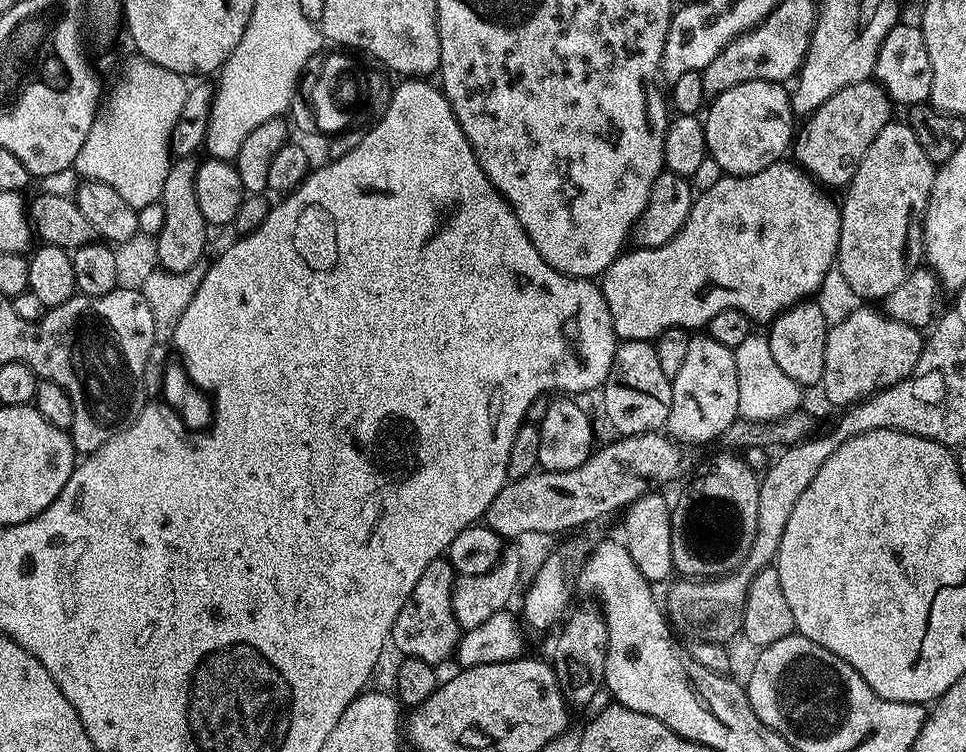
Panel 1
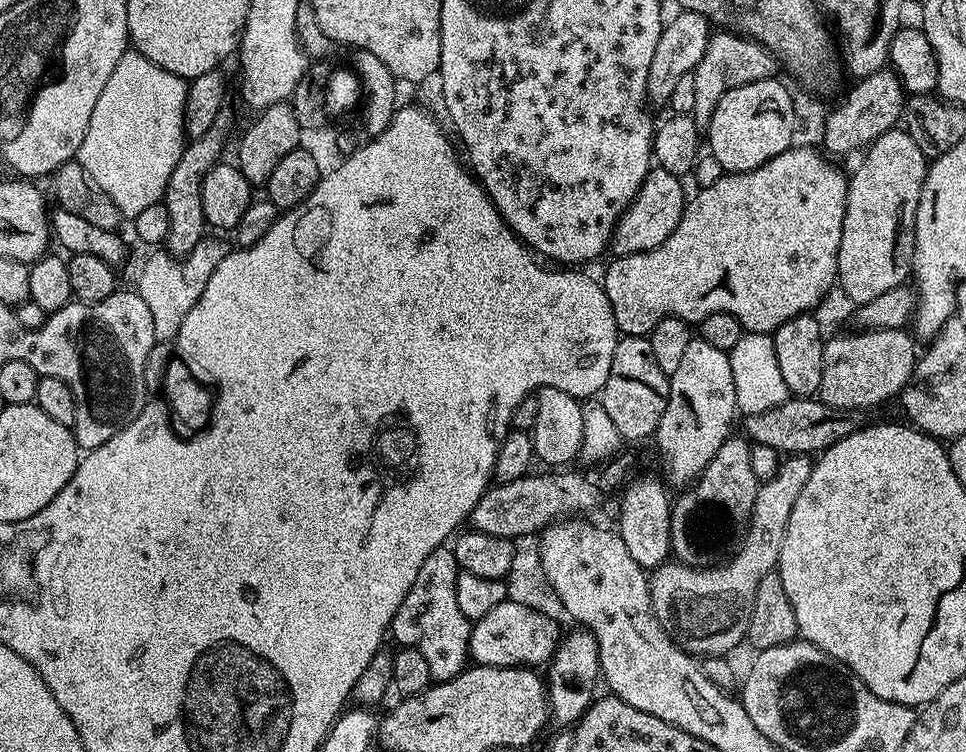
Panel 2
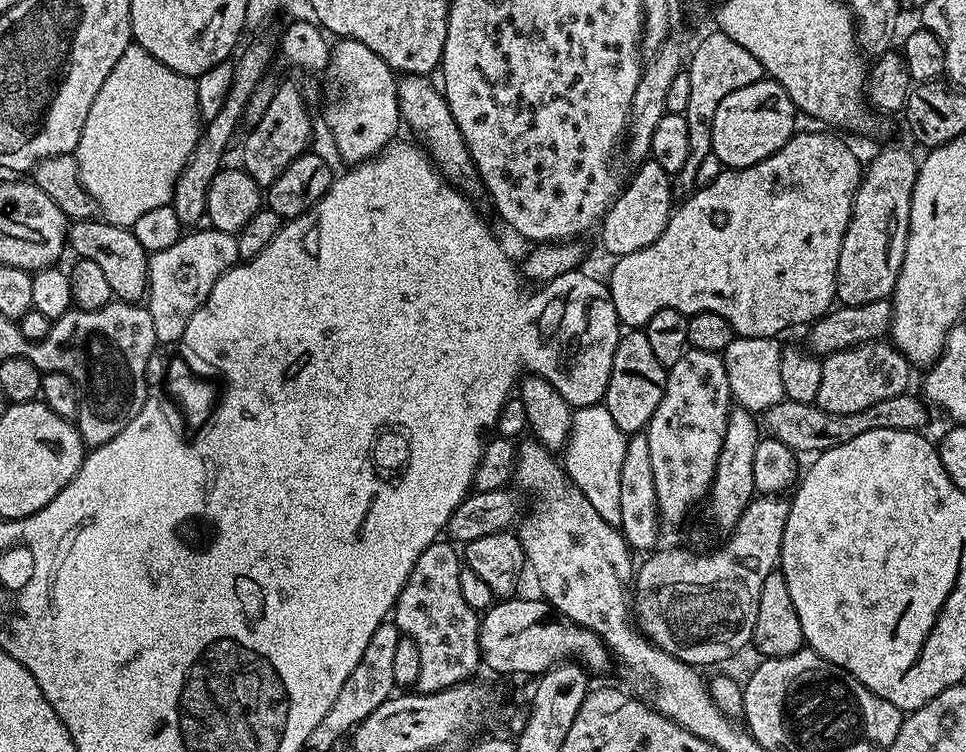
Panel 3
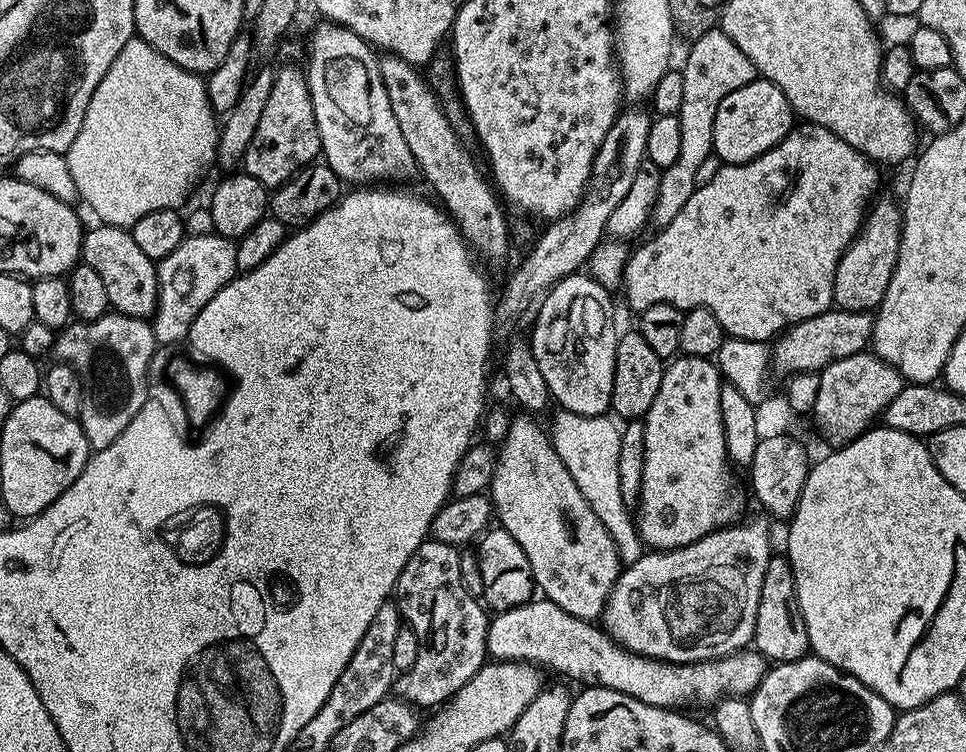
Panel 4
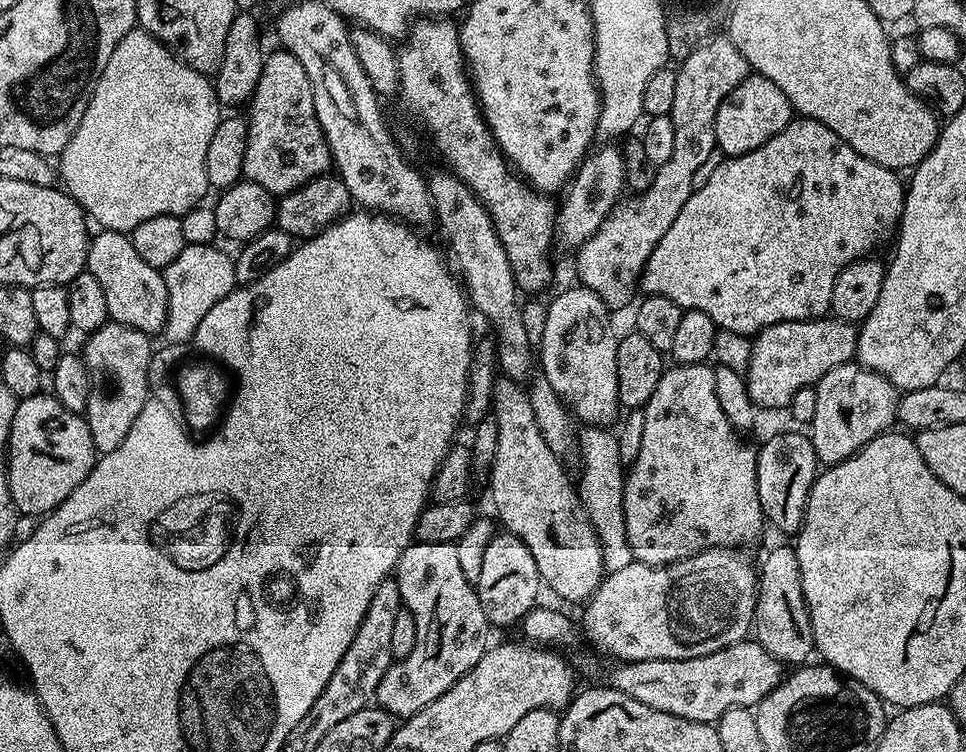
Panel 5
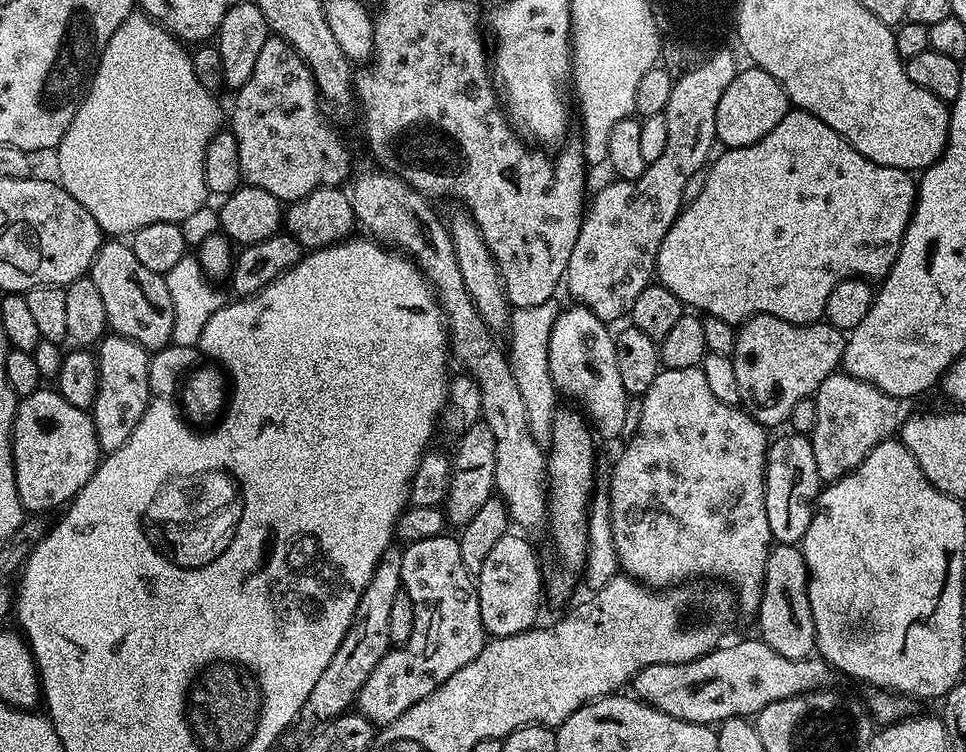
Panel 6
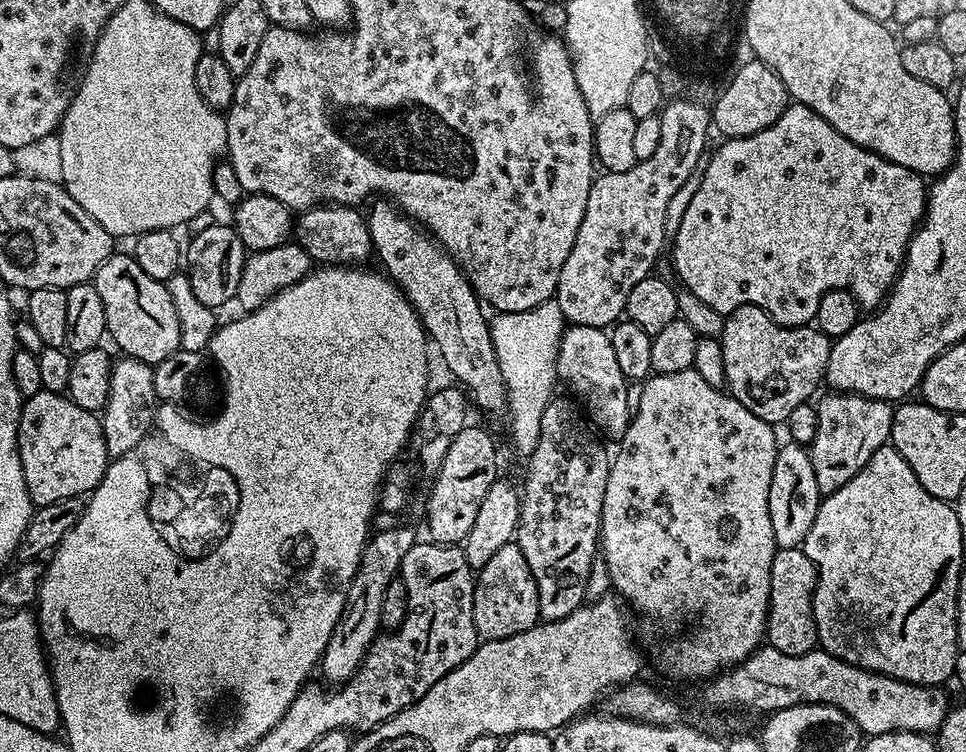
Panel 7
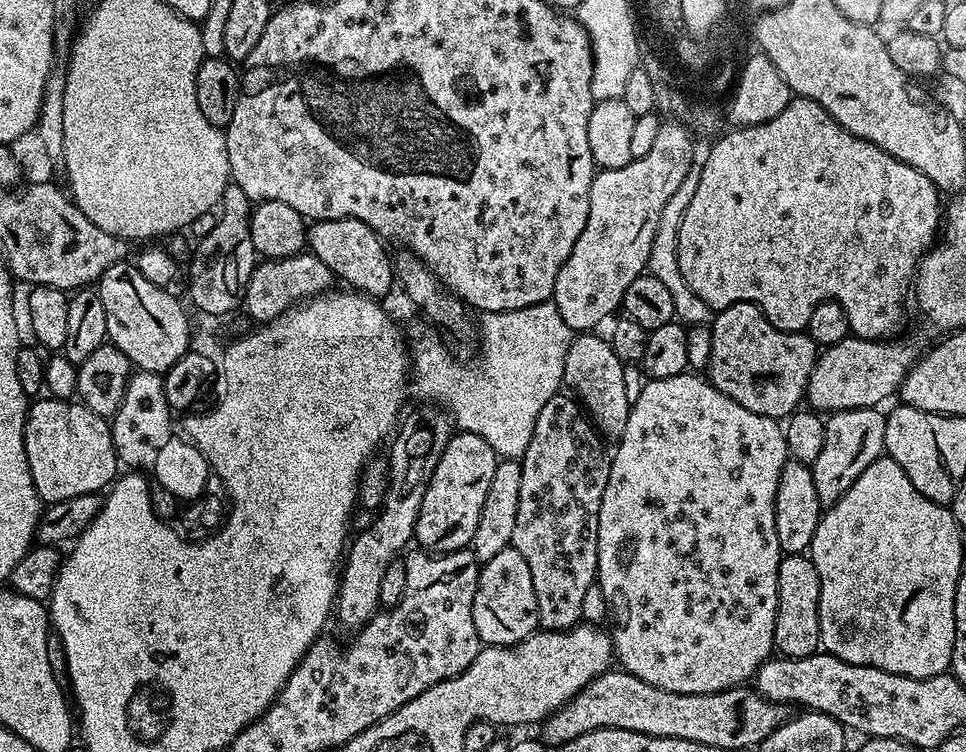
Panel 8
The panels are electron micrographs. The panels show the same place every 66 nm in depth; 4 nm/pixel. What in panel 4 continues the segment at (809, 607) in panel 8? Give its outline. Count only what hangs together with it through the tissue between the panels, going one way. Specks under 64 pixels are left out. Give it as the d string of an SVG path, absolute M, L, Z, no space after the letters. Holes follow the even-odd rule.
M773 555L766 566L766 578L762 578L762 594L758 597L758 618L754 622L752 644L755 651L772 664L794 662L809 655L806 622L798 606L798 594L794 586L792 567L783 555Z

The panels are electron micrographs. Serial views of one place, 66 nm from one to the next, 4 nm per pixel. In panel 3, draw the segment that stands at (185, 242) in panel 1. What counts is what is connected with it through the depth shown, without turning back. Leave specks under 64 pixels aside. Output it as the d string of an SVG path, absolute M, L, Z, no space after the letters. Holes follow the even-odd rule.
M260 40L257 44L252 44L244 53L239 53L240 61L235 61L232 67L232 81L230 82L230 91L226 94L226 102L222 105L222 110L218 113L218 118L207 121L203 125L200 141L194 146L182 174L178 174L178 182L174 186L172 195L172 209L181 225L196 226L205 219L208 207L206 206L206 194L210 190L210 182L220 172L225 163L224 151L228 148L228 143L232 140L232 135L236 132L236 127L240 128L243 121L243 112L246 110L246 104L253 94L255 87L262 82L264 75L269 73L268 63L274 58L274 52L268 49L268 44Z

